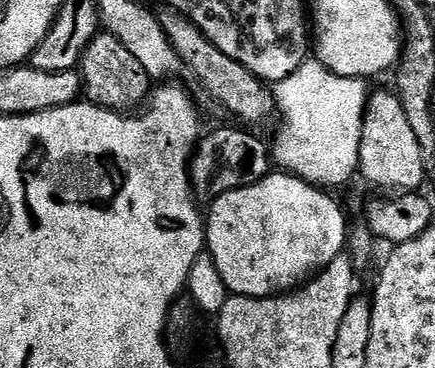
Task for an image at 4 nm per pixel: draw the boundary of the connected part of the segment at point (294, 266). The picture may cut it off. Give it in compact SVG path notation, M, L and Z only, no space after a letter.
M278 170L260 182L213 197L210 216L208 212L204 220L204 244L228 292L257 297L285 294L343 255L348 244L348 223L341 206L329 195L333 196L307 180Z

